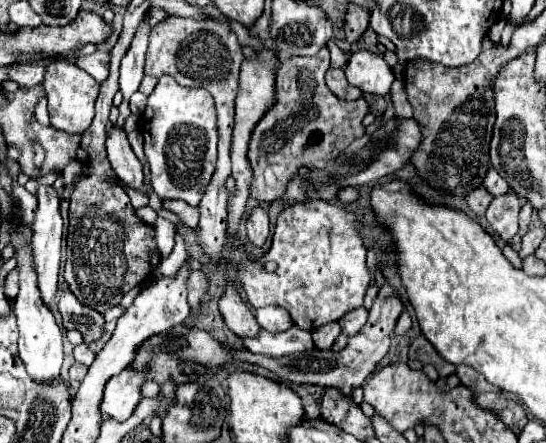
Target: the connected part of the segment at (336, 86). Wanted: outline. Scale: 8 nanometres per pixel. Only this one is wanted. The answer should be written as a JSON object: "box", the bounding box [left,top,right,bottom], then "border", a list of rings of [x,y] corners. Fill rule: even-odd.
{"box":[327,68,361,100],"border":[[[329,68],[327,70],[327,86],[331,88],[331,92],[335,96],[339,96],[341,100],[357,100],[361,98],[361,90],[357,90],[355,86],[349,86],[349,82],[345,80],[345,74],[341,70],[335,70],[335,68]]]}

